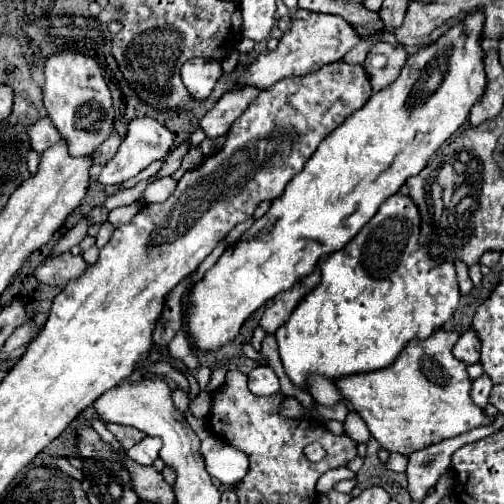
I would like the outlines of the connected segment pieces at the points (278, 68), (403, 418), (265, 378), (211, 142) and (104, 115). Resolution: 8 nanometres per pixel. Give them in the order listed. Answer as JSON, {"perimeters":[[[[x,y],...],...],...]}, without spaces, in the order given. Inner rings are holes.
{"perimeters":[[[[299,10],[293,16],[291,30],[287,34],[283,34],[283,38],[279,40],[277,50],[259,54],[245,68],[239,82],[241,84],[251,84],[251,86],[257,86],[257,88],[269,88],[269,86],[273,86],[277,80],[281,80],[285,76],[305,76],[309,72],[319,70],[325,64],[341,60],[361,40],[363,38],[357,34],[357,30],[347,20],[343,20],[341,16]]],[[[437,330],[427,340],[411,340],[407,348],[401,352],[401,356],[389,368],[337,380],[343,398],[347,398],[353,404],[353,408],[367,422],[371,434],[385,450],[409,456],[425,446],[459,436],[477,426],[493,424],[493,416],[485,414],[485,410],[471,400],[473,380],[467,374],[467,364],[463,364],[451,354],[451,342],[457,342],[457,338],[459,336],[451,330]]],[[[257,366],[249,372],[249,390],[257,396],[273,396],[279,392],[279,378],[269,366]]],[[[227,134],[216,138],[216,139],[205,139],[202,143],[201,143],[201,151],[203,152],[204,156],[208,157],[211,154],[214,153],[214,151],[218,148],[218,150],[222,147],[223,143],[225,142],[227,138]]],[[[71,52],[49,56],[49,60],[45,62],[43,102],[51,122],[59,130],[61,138],[67,142],[67,150],[71,156],[89,156],[111,136],[111,130],[115,126],[111,92],[99,64],[93,58]]]]}

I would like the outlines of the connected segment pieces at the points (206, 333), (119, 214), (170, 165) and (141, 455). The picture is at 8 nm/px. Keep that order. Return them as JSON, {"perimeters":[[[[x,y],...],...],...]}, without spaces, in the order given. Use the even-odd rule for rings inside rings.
{"perimeters":[[[[471,12],[463,24],[453,26],[435,44],[409,56],[399,78],[391,86],[373,94],[359,112],[351,114],[335,132],[331,132],[331,136],[327,136],[327,140],[323,140],[323,144],[319,144],[315,156],[311,156],[305,168],[285,186],[285,192],[273,200],[269,212],[255,220],[249,230],[255,232],[255,236],[229,246],[217,264],[207,270],[189,292],[185,326],[193,350],[217,352],[221,346],[229,344],[257,308],[311,274],[323,254],[343,248],[409,176],[415,176],[425,168],[429,156],[467,120],[471,106],[485,90],[481,30],[483,14]]],[[[133,202],[131,206],[125,206],[125,208],[111,210],[111,212],[109,212],[109,222],[111,222],[113,226],[123,226],[123,224],[129,222],[139,210],[141,210],[141,204],[139,204],[139,202]]],[[[183,142],[183,144],[179,144],[177,148],[173,148],[173,150],[167,154],[167,160],[165,160],[163,168],[159,170],[157,178],[161,178],[161,176],[171,176],[175,170],[179,170],[181,158],[183,158],[189,150],[191,150],[191,144],[189,144],[189,142]]],[[[145,438],[141,440],[139,444],[135,444],[133,448],[127,450],[127,456],[131,460],[135,460],[137,464],[143,464],[143,466],[151,466],[155,462],[155,458],[159,456],[159,450],[161,450],[161,440],[159,438]]]]}

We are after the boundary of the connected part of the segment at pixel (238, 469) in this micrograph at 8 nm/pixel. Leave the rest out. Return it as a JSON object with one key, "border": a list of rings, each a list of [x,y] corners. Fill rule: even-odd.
{"border":[[[207,438],[201,442],[201,454],[205,458],[207,472],[225,486],[239,484],[239,480],[243,480],[247,474],[247,456],[231,444],[221,444],[213,438]]]}

